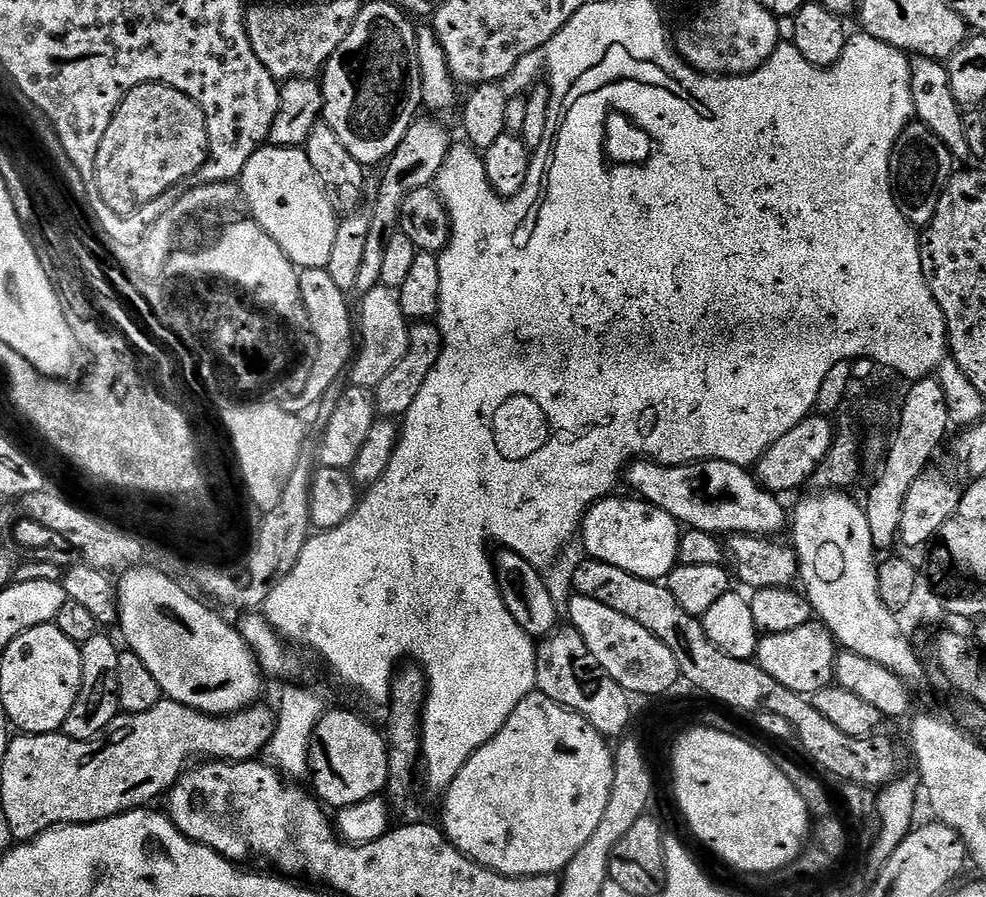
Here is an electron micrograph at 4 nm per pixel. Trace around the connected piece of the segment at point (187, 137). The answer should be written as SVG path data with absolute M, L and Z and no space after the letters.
M139 84L124 96L102 138L95 163L99 193L118 215L130 216L138 206L164 195L182 180L195 177L209 161L205 112L193 97L169 84Z

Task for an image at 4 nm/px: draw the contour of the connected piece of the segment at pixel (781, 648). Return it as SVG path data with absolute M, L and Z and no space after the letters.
M813 622L797 626L794 630L786 630L786 634L761 635L754 660L770 674L770 678L786 686L786 690L811 697L833 683L837 651L836 637L831 630L825 624Z

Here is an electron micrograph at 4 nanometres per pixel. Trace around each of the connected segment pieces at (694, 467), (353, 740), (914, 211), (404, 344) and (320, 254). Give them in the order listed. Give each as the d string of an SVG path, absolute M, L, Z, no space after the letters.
M637 458L627 465L626 477L635 495L666 510L685 529L713 534L779 537L790 516L780 505L781 497L768 492L745 465L721 460L694 460L690 464L658 464Z
M325 711L318 722L308 747L308 771L311 787L315 795L329 809L339 810L346 806L354 806L358 802L366 802L366 798L379 796L388 786L388 742L387 739L372 724L367 724L360 716L352 712Z
M913 122L907 124L896 140L894 150L890 154L889 180L892 182L892 197L896 199L902 218L906 218L909 226L923 230L934 218L934 210L938 210L940 191L954 171L954 158L950 150L926 127L925 124Z
M380 283L377 288L363 293L358 308L358 347L354 352L354 359L350 365L351 383L358 388L371 388L375 390L377 386L384 381L406 358L408 349L408 329L410 321L408 317L402 314L400 298L395 288L387 288L385 284Z
M303 147L258 149L250 162L246 162L238 183L245 194L251 219L282 246L286 258L297 269L328 267L340 220Z

